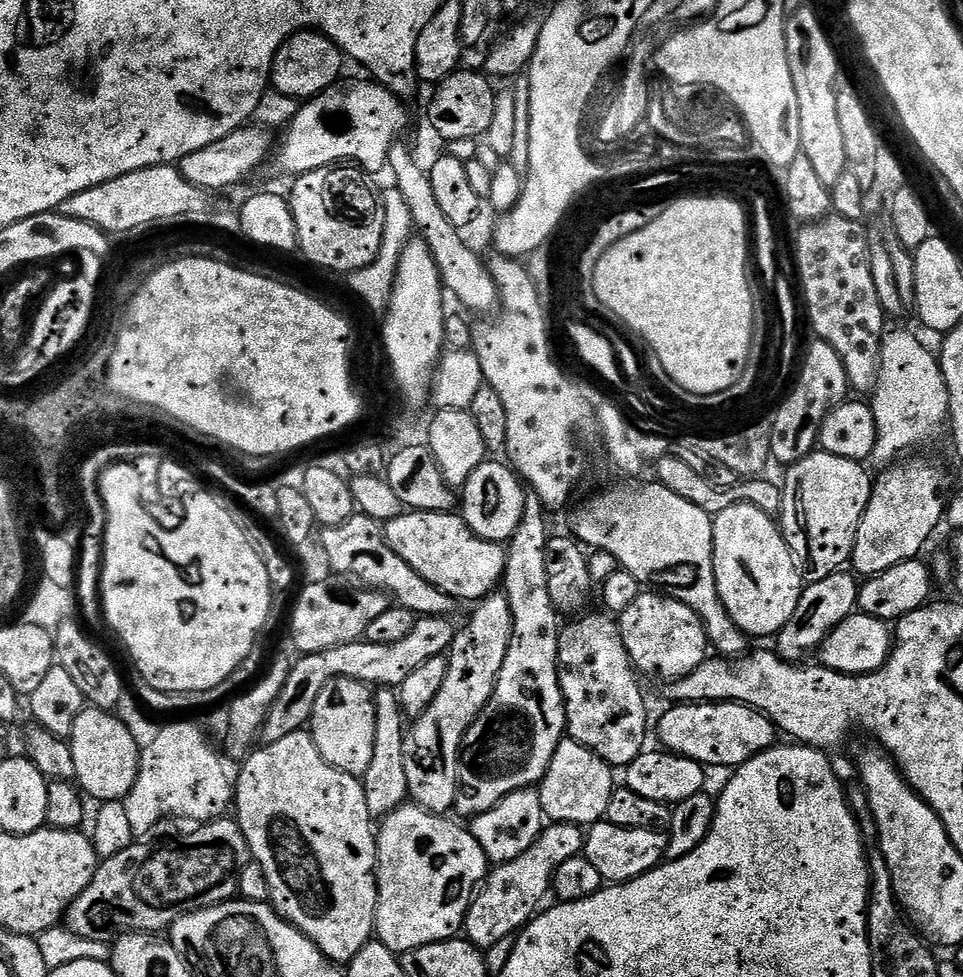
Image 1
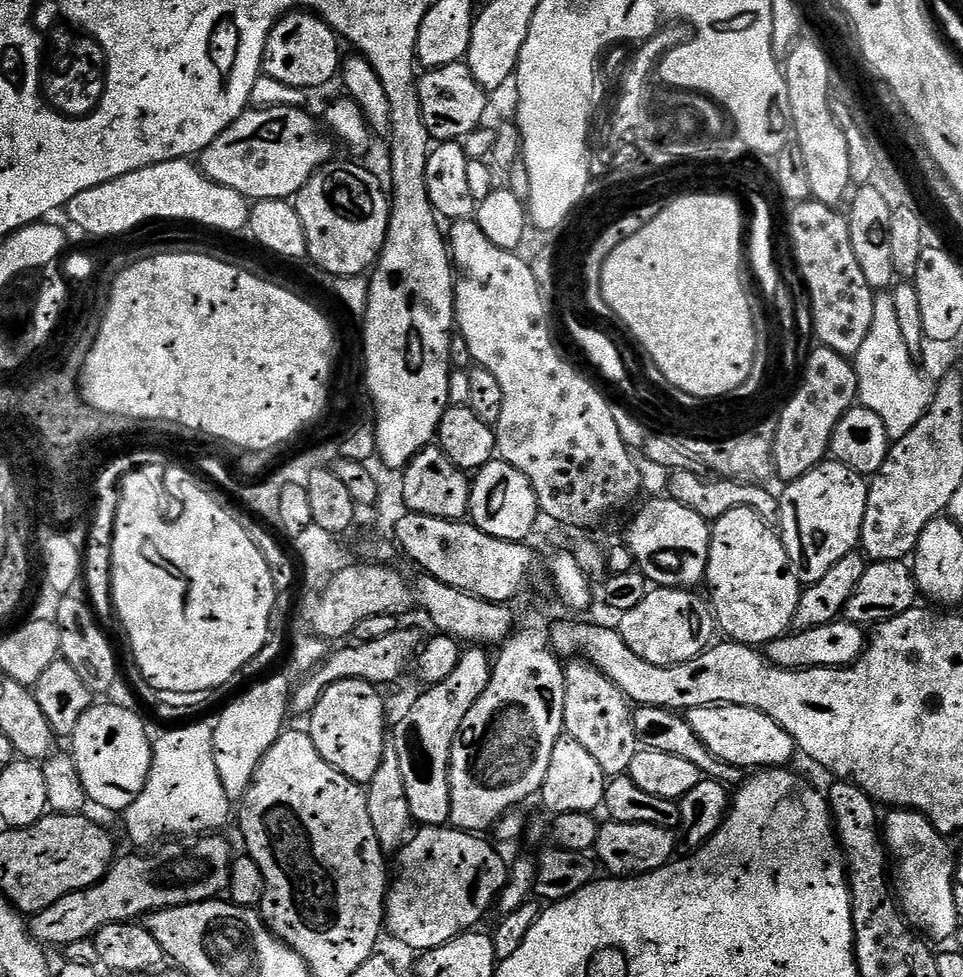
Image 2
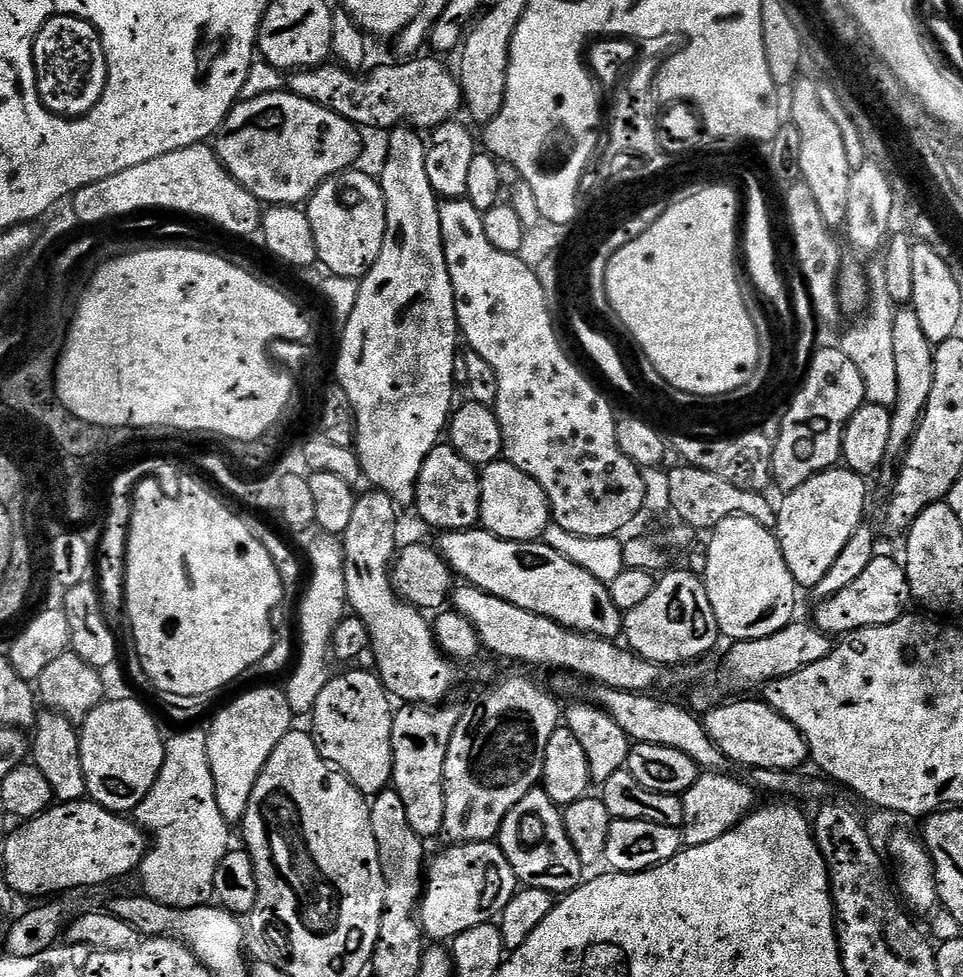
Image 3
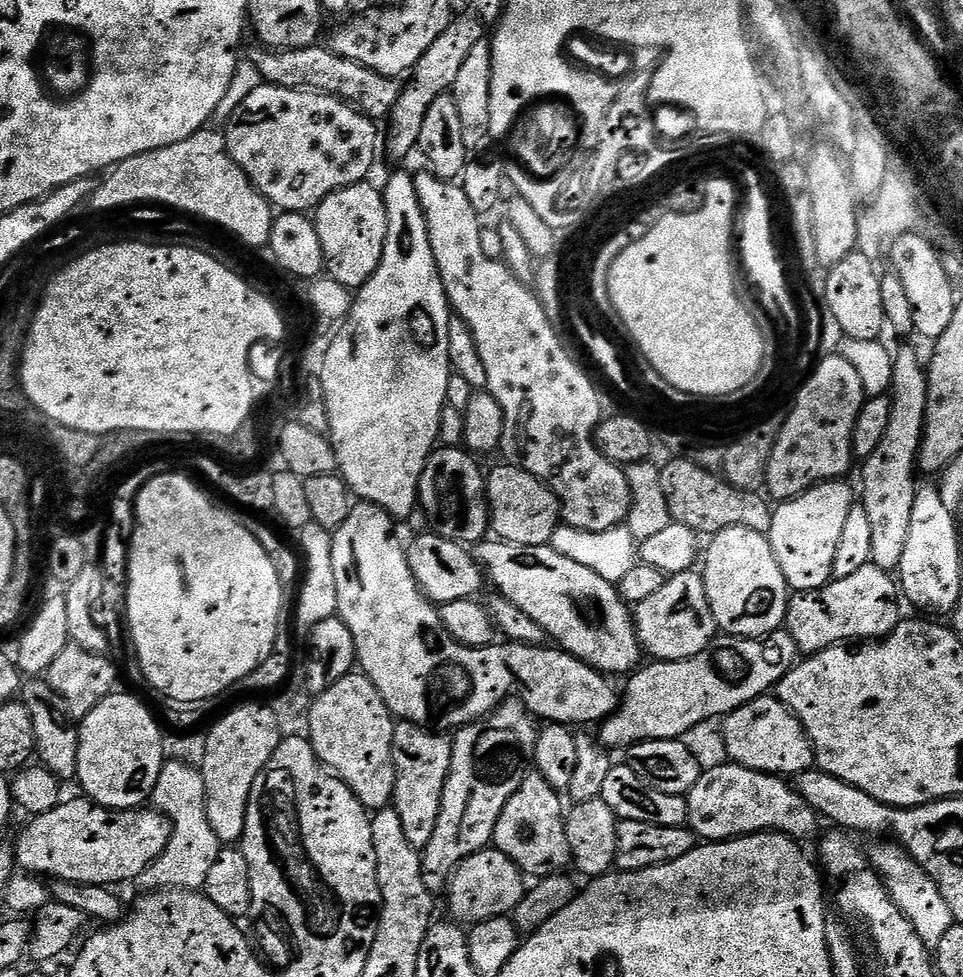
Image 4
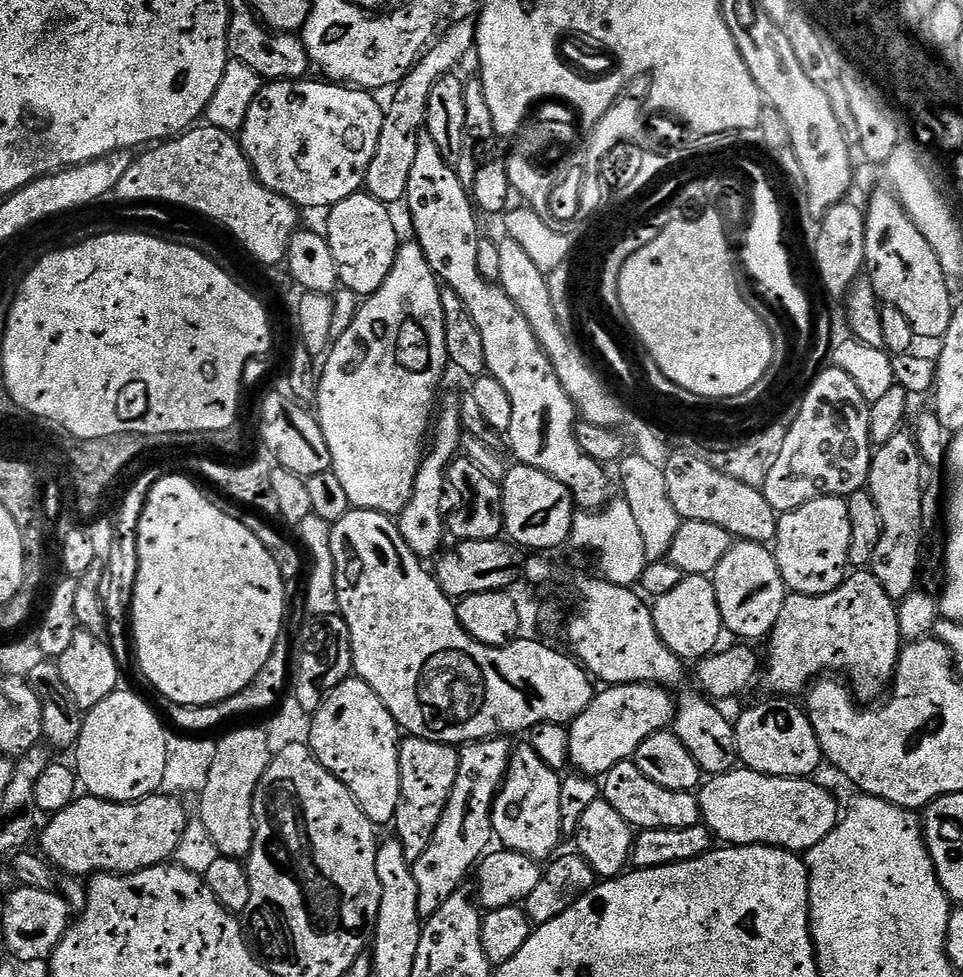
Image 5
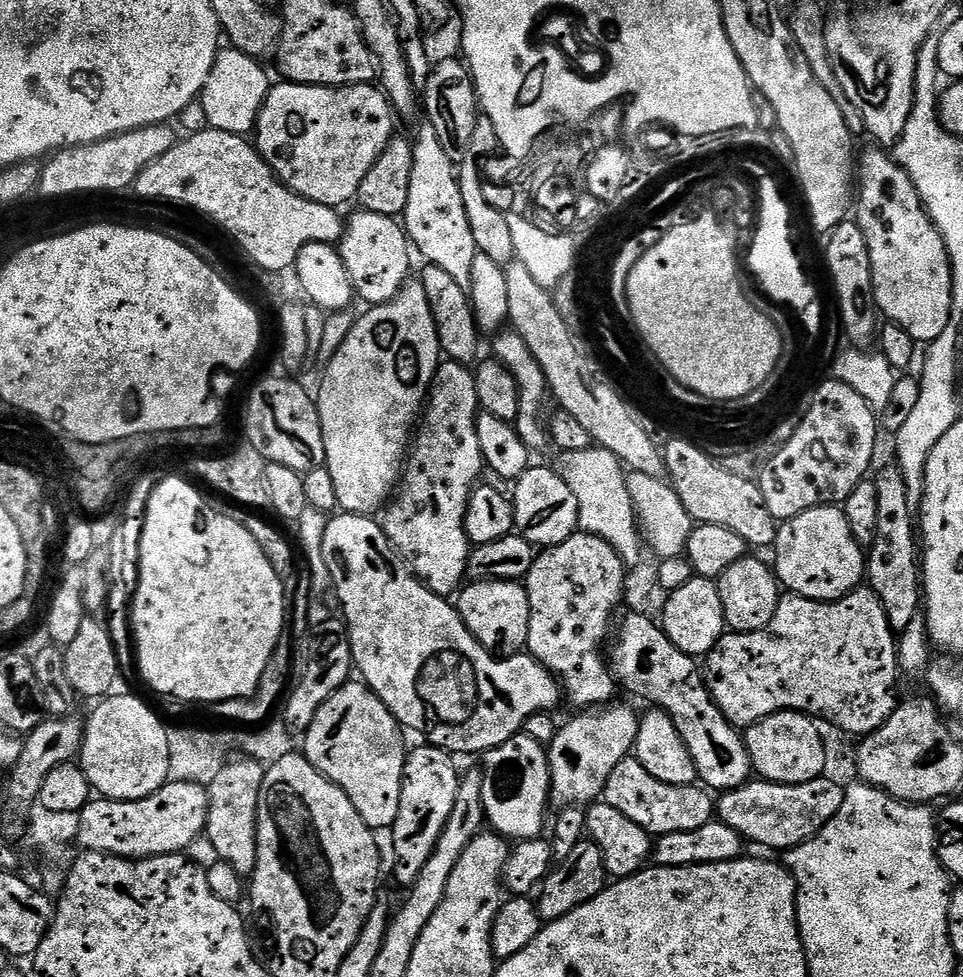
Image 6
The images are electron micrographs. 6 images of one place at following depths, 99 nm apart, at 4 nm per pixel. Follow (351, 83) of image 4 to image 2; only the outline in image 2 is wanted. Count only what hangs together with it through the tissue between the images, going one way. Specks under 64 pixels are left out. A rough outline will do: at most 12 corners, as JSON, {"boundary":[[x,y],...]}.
{"boundary":[[461,62],[418,80],[433,141],[463,141],[489,93]]}

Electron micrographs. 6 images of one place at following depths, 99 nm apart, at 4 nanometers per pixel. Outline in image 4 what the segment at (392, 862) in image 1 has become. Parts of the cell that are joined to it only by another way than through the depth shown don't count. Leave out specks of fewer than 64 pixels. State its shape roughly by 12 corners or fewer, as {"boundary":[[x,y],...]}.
{"boundary":[[489,846],[456,868],[446,889],[453,921],[515,913],[526,877]]}

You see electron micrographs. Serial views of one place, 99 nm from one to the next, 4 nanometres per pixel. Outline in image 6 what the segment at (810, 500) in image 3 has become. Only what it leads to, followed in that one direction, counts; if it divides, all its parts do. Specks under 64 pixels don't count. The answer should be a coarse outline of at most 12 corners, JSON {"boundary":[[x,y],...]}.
{"boundary":[[840,506],[776,529],[777,581],[841,600],[866,580]]}

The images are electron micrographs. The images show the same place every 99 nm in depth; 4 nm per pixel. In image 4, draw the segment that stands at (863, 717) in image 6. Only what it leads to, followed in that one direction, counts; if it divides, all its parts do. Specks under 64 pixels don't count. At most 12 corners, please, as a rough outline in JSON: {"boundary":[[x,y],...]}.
{"boundary":[[876,564],[795,593],[786,631],[804,654],[879,640],[902,619]]}

